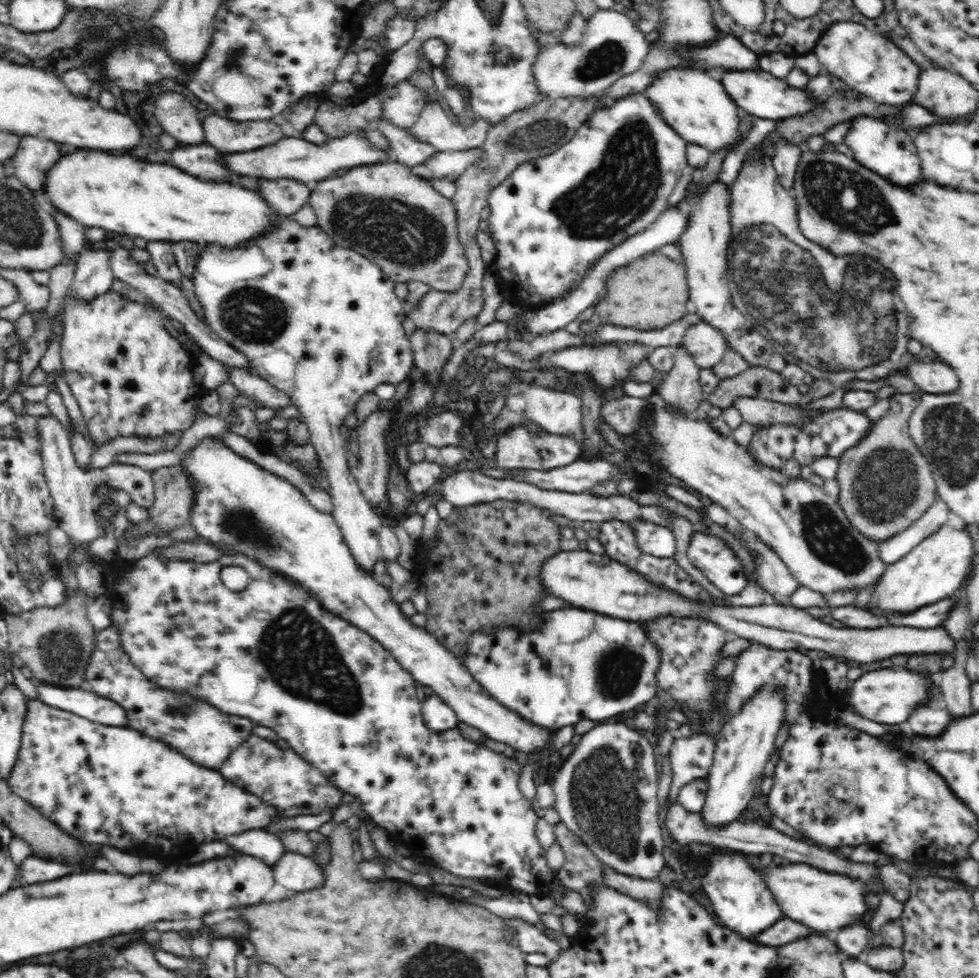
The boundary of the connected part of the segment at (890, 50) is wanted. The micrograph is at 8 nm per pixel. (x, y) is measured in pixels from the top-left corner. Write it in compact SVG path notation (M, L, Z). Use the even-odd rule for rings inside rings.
M838 20L820 34L812 52L828 73L841 78L849 87L872 101L888 106L913 104L921 69L887 36L876 33L859 22Z

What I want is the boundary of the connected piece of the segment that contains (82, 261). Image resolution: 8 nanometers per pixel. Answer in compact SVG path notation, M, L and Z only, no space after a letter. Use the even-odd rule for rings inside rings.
M82 249L69 294L77 300L92 300L98 294L106 294L111 290L114 275L109 267L112 250Z

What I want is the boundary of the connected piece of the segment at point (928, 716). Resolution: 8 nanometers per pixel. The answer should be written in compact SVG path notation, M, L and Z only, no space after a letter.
M922 704L900 724L903 734L916 736L940 736L950 724L949 712L933 704Z

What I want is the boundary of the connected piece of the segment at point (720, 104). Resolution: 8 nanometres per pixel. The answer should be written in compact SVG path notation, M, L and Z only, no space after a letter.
M668 68L658 72L644 95L658 107L667 124L686 142L708 150L736 146L745 138L741 132L742 110L726 93L719 78L706 70L696 68Z

